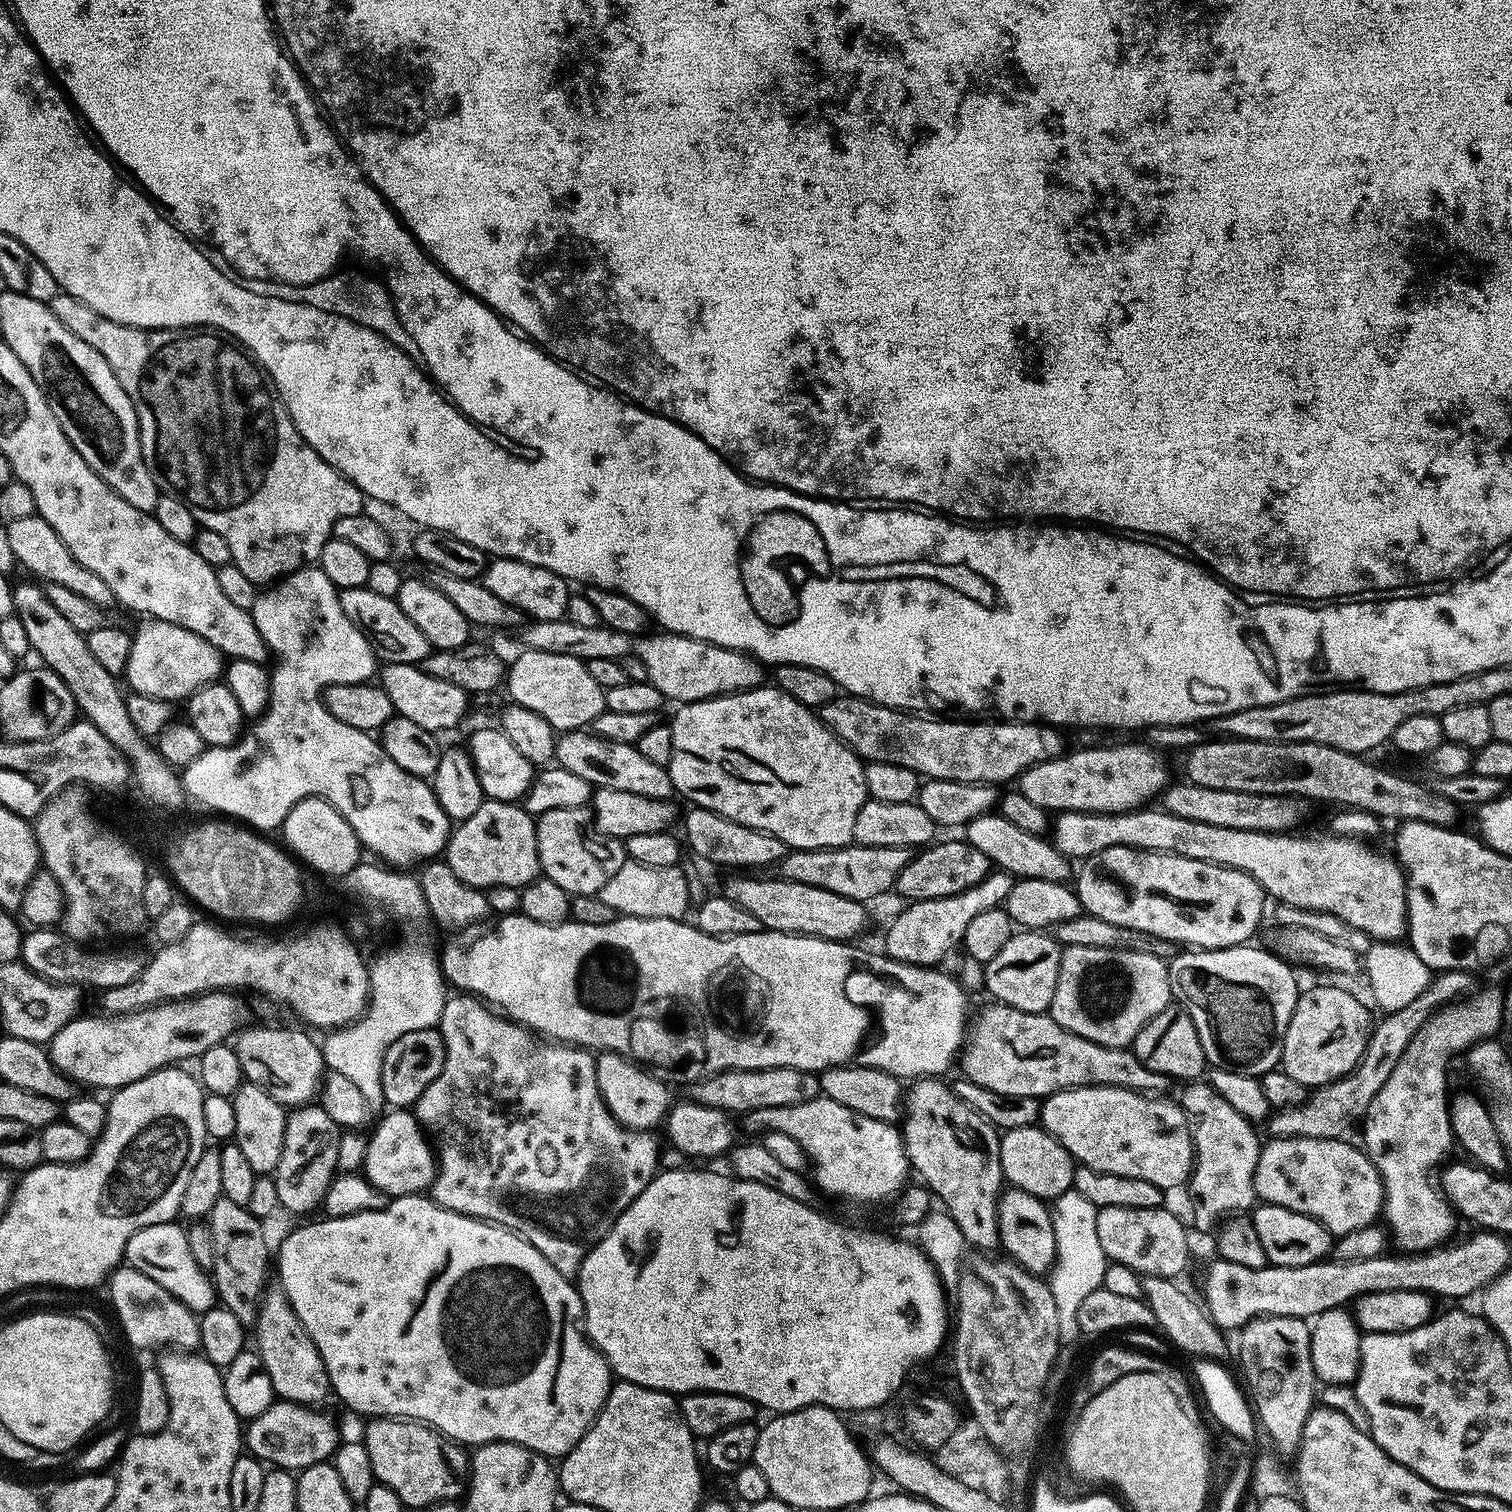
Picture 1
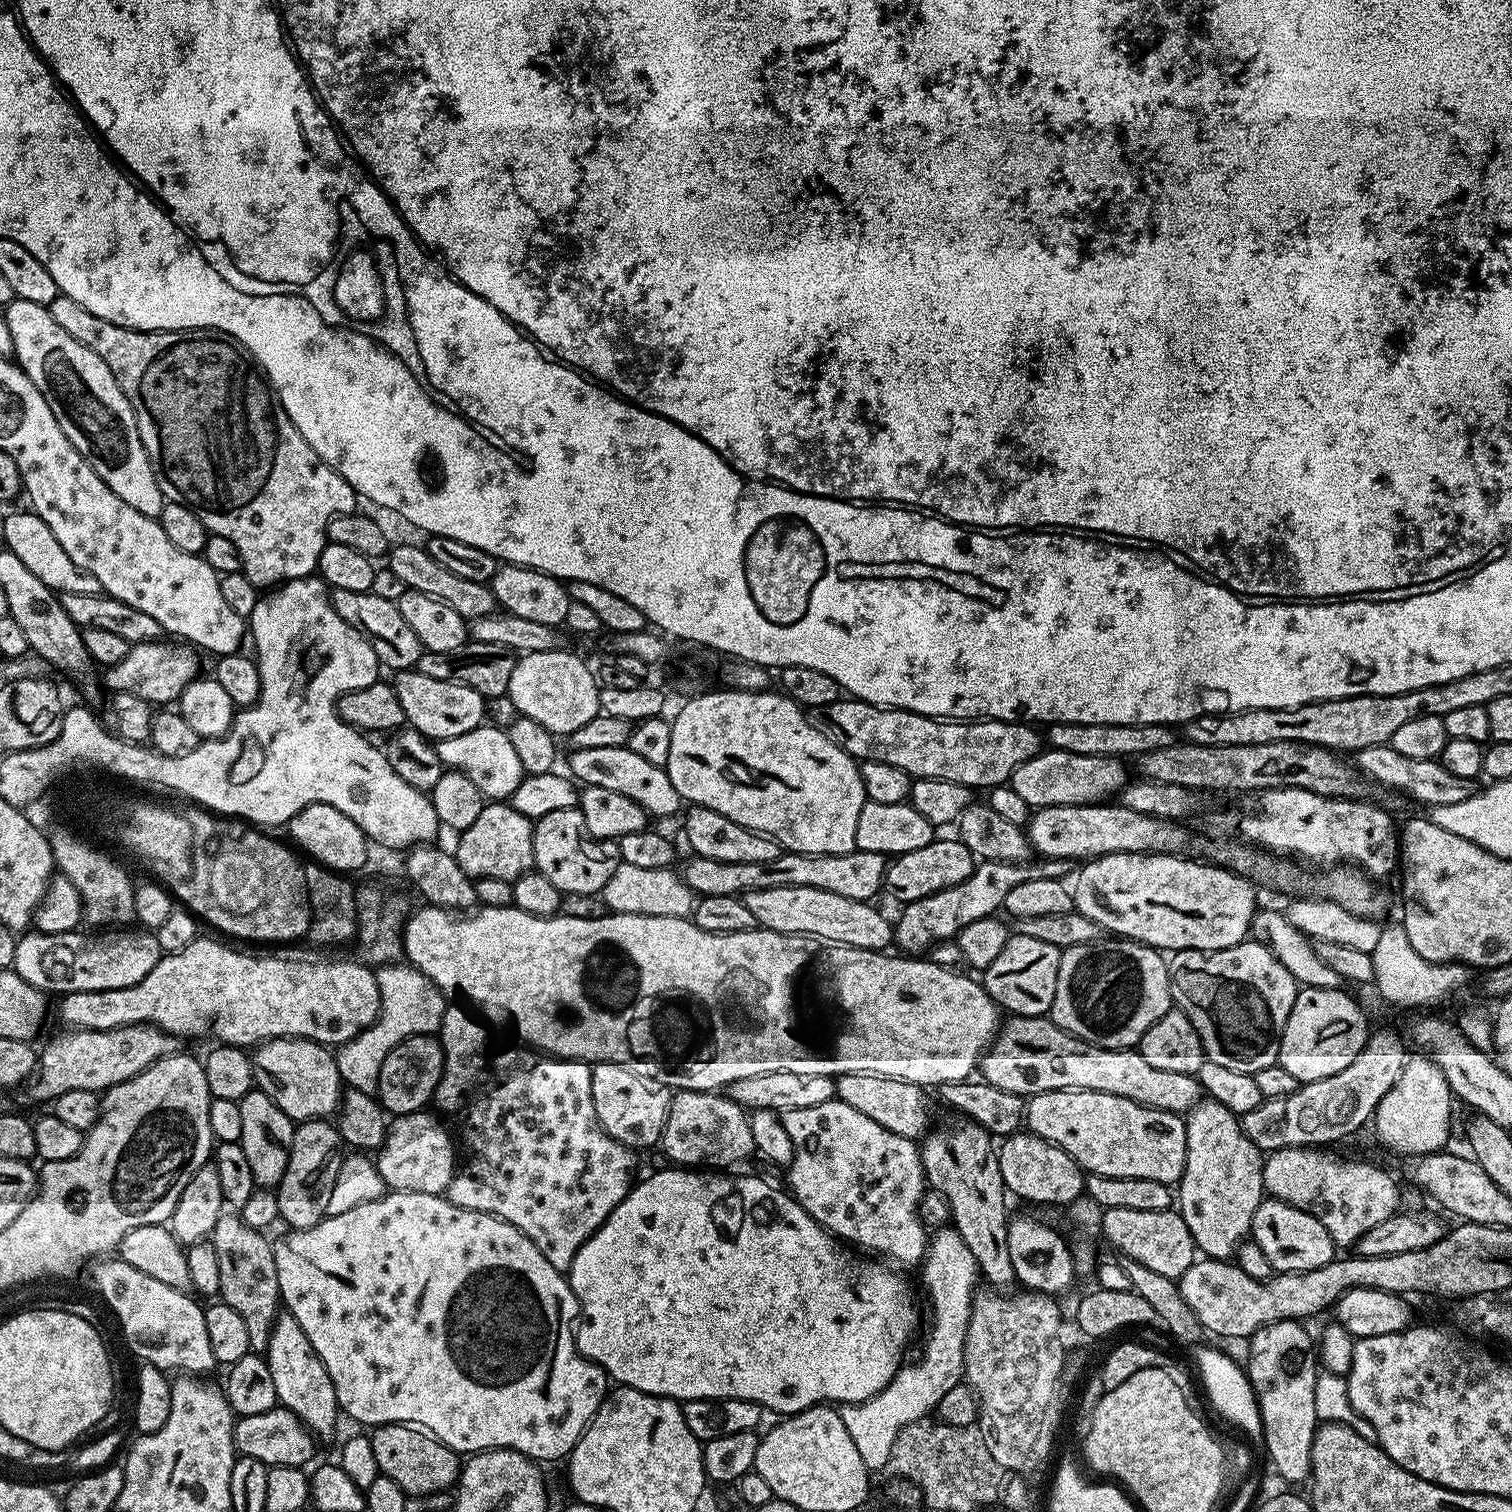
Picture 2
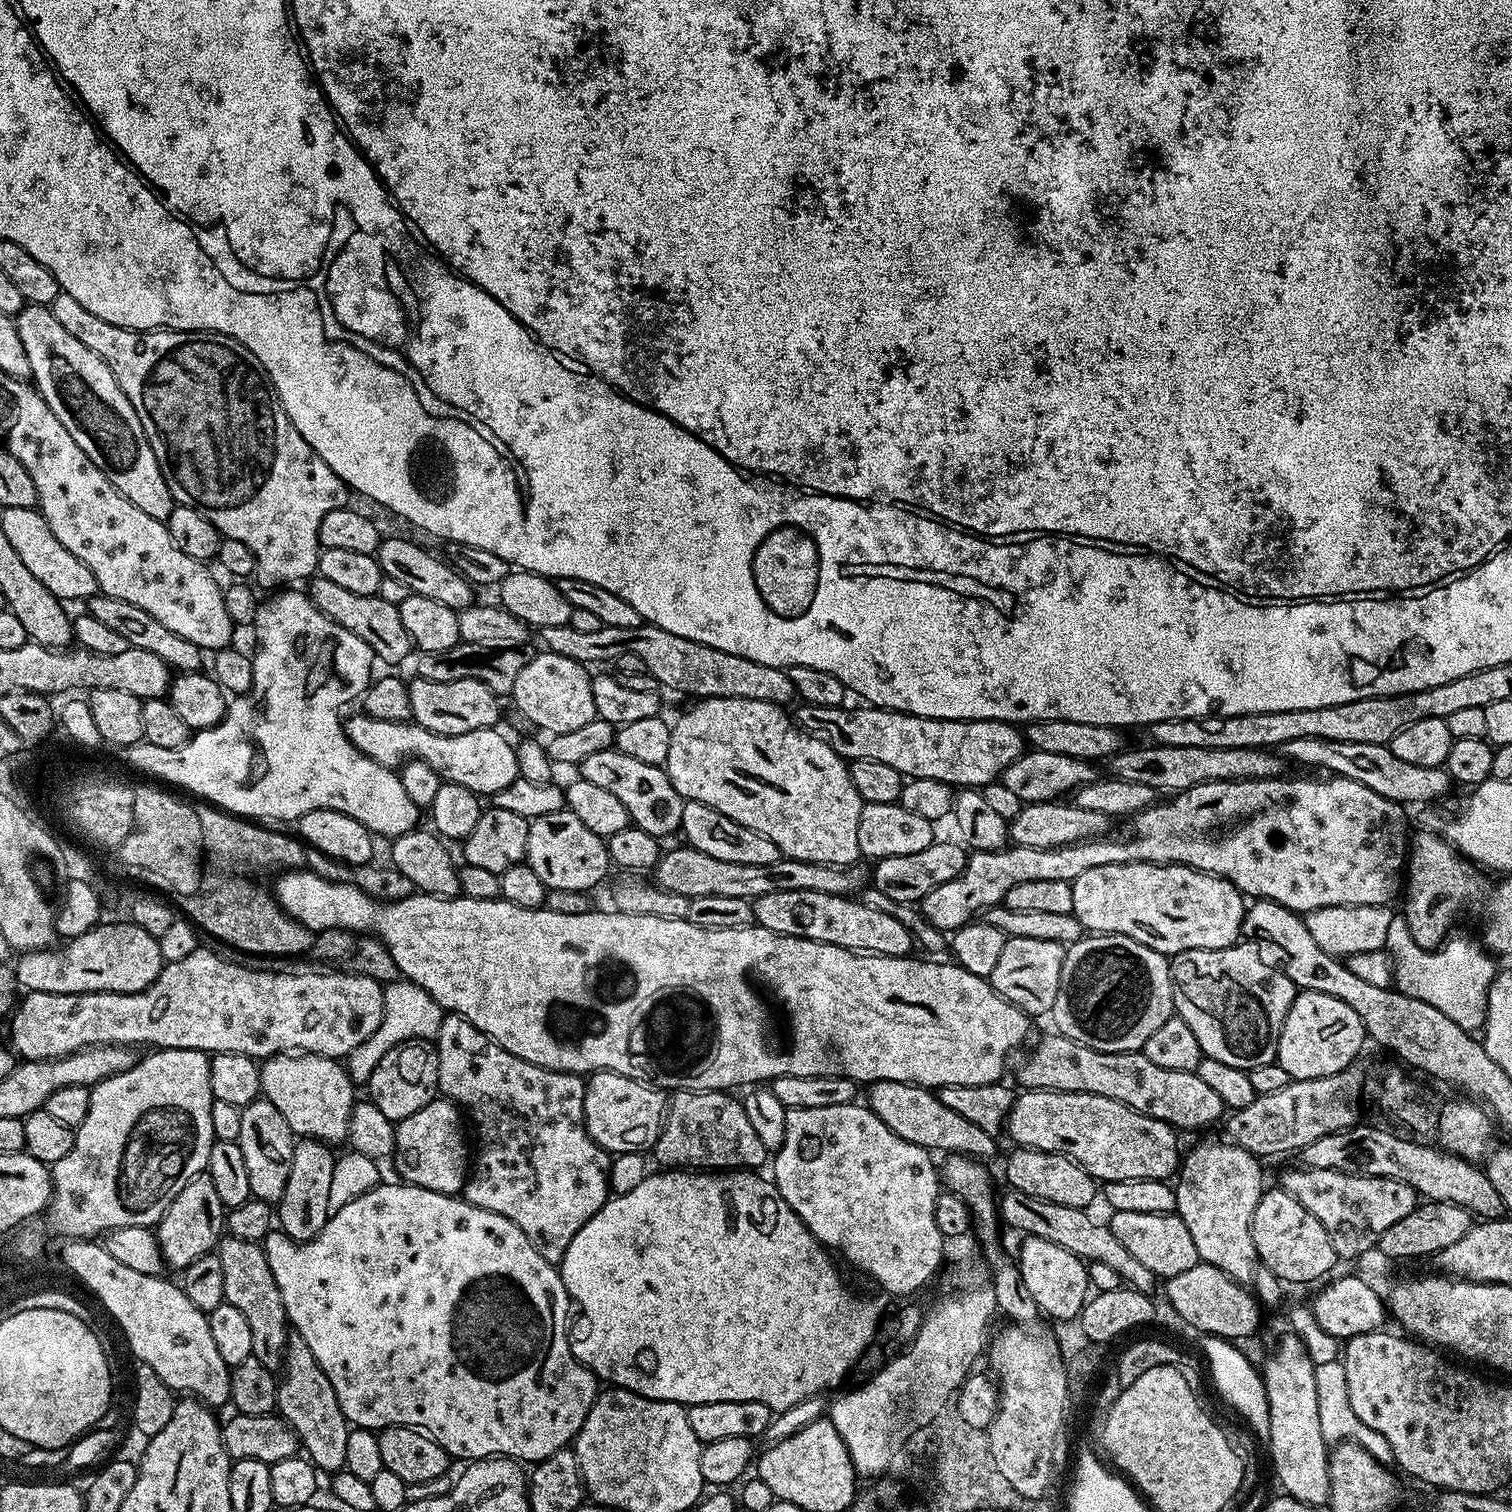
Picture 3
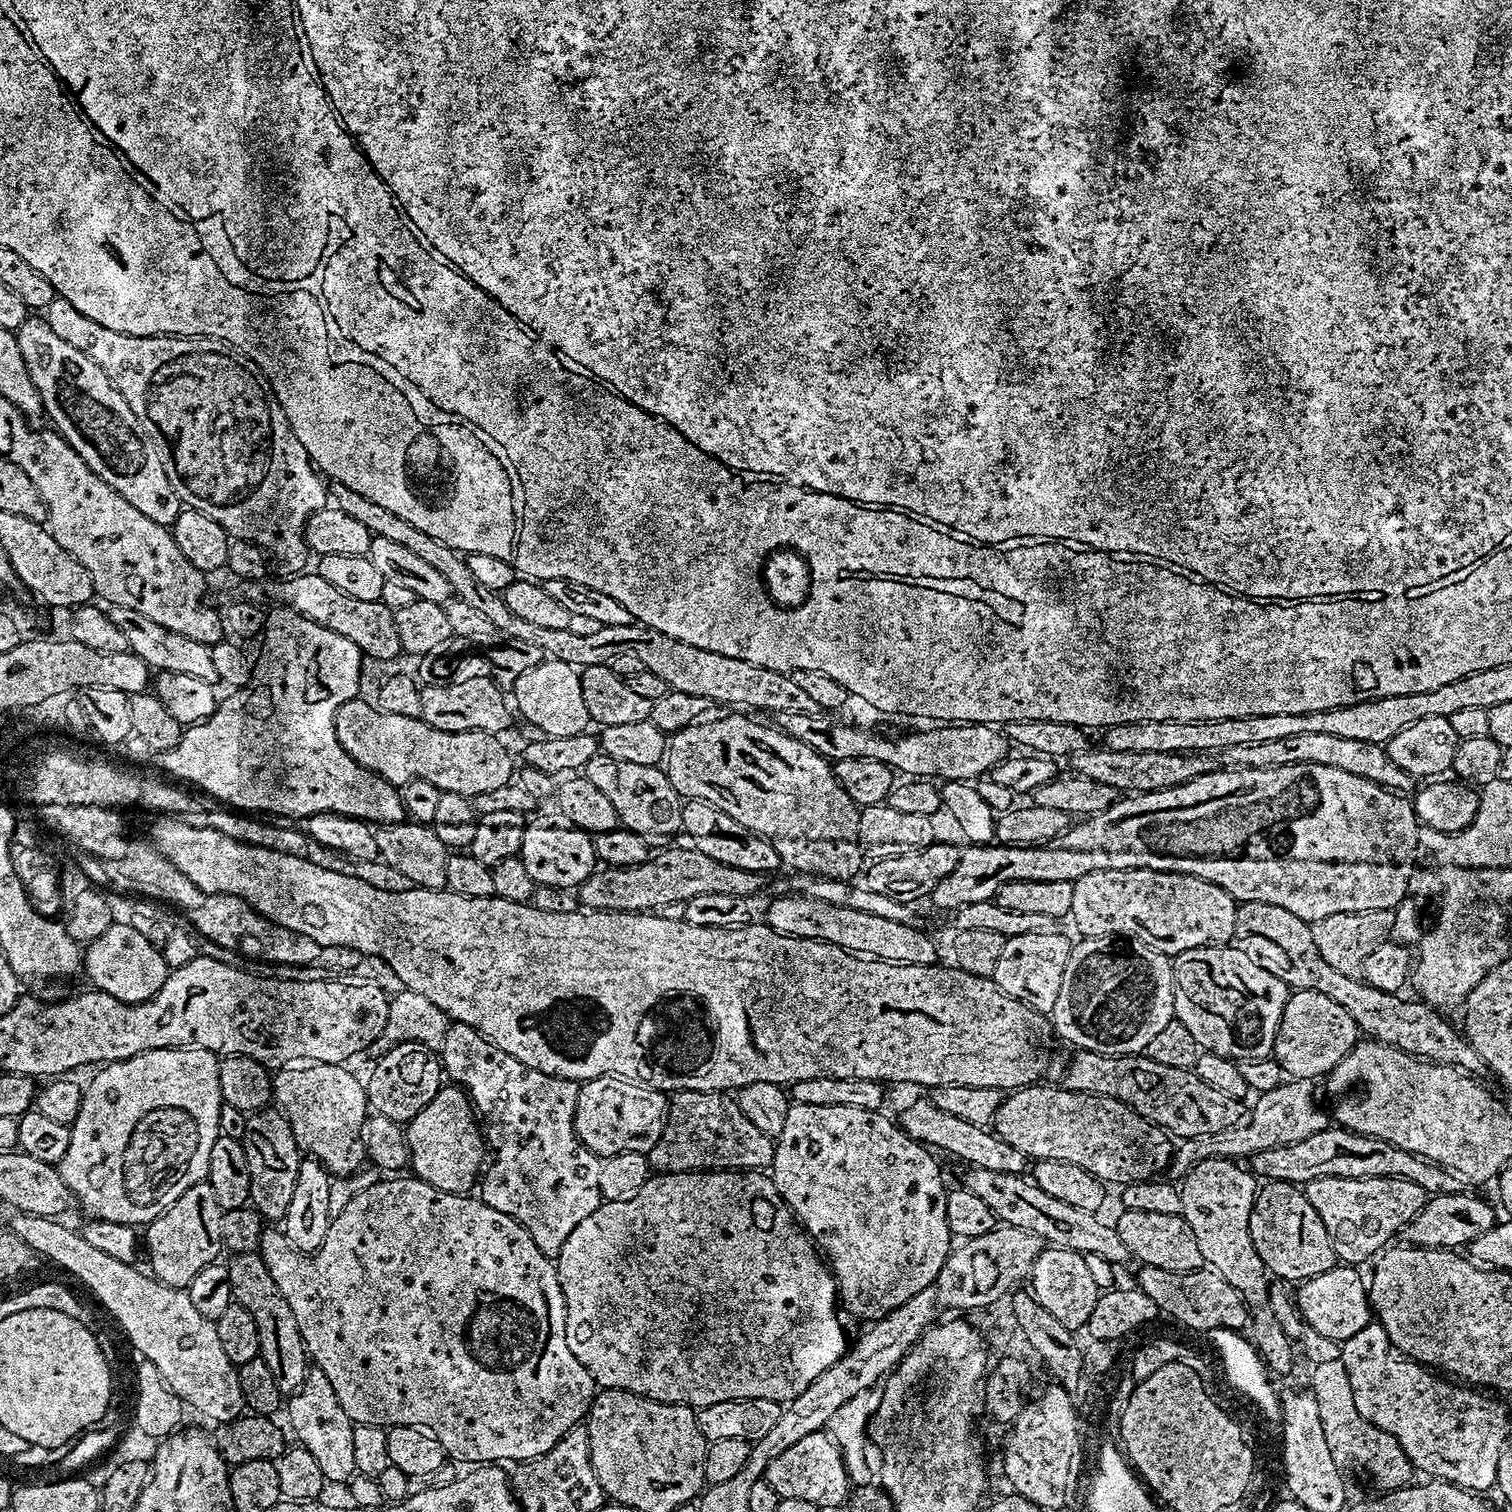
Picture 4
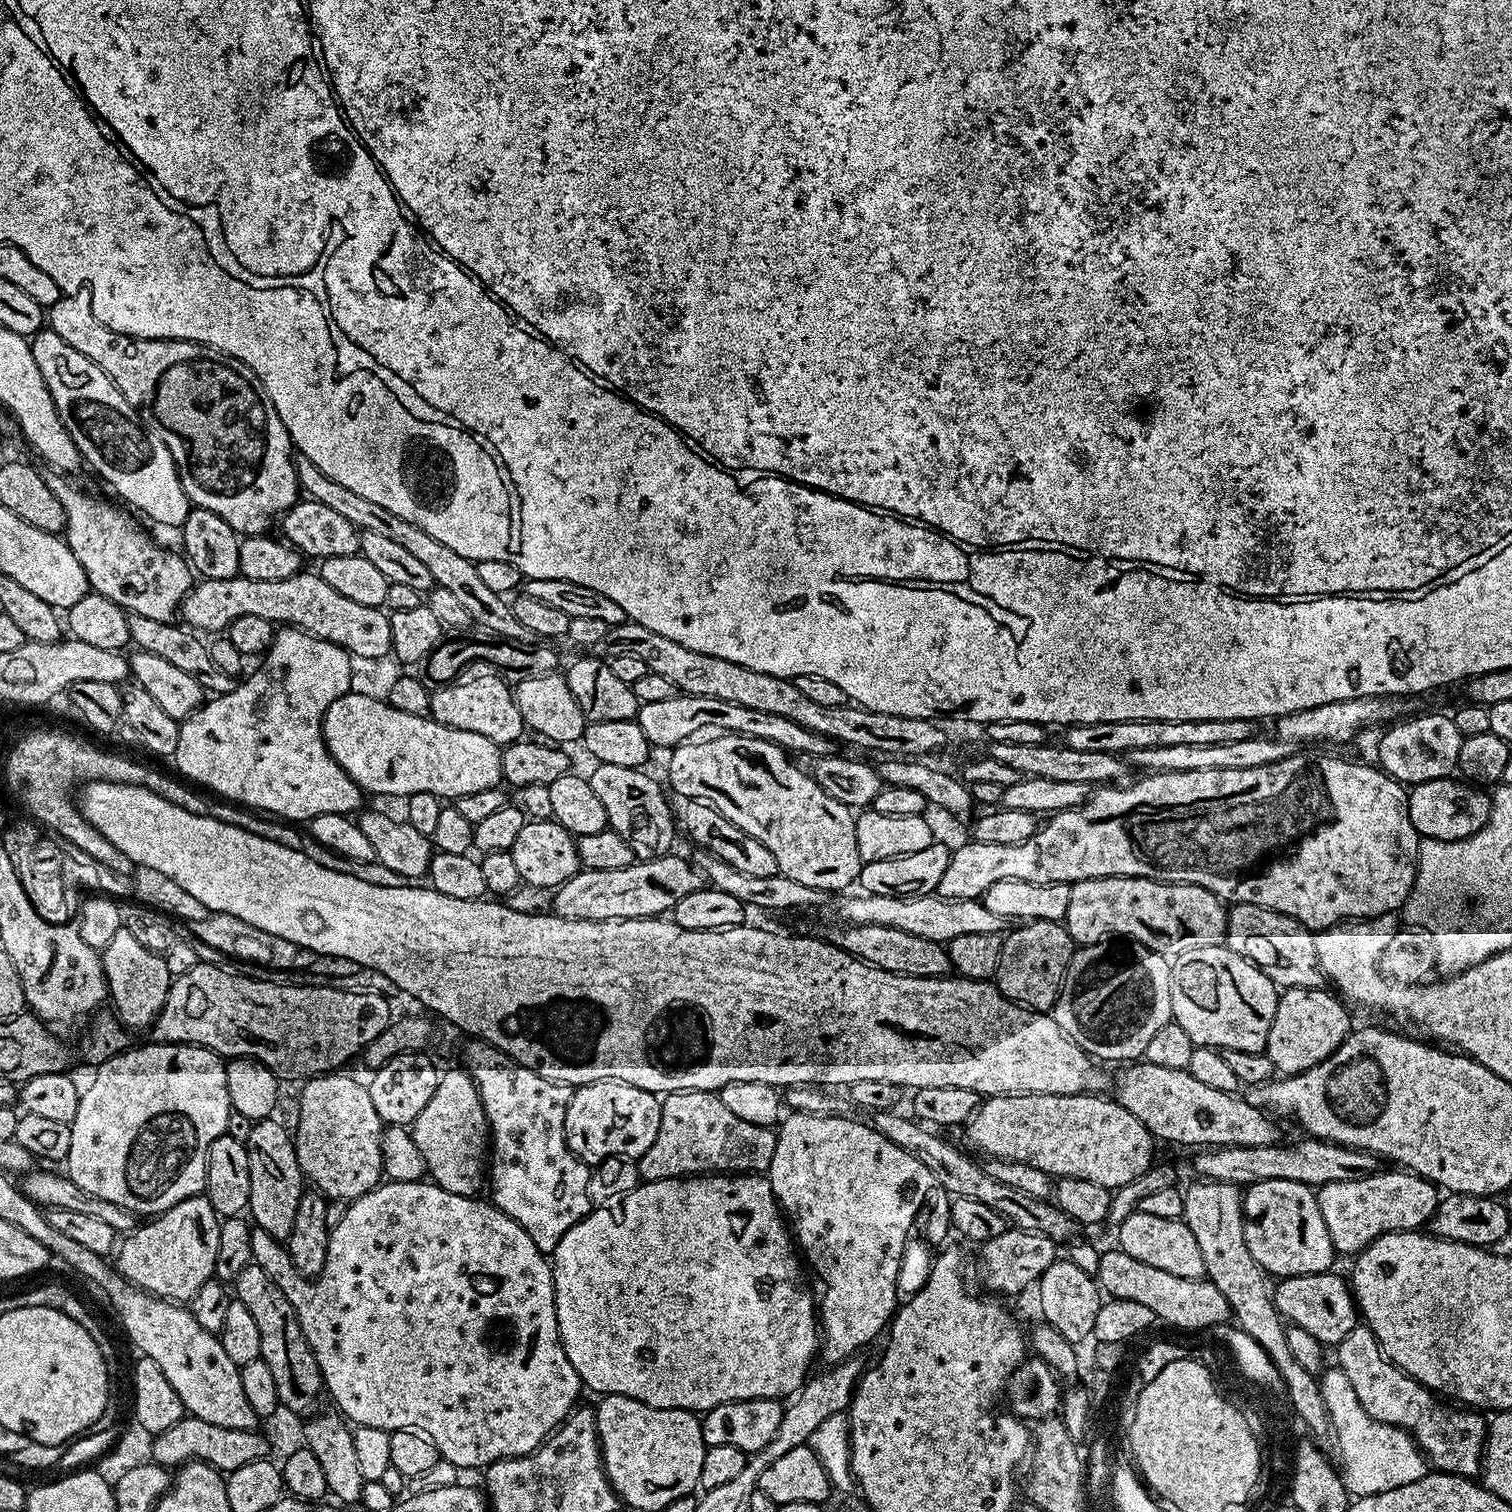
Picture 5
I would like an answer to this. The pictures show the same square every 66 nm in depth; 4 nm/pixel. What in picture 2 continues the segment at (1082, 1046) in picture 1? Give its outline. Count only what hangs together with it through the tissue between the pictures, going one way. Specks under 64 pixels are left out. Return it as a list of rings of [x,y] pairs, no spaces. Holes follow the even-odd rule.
[[[1012,1016],[1001,1023],[995,1040],[983,1053],[978,1072],[985,1084],[1031,1098],[1040,1092],[1101,1092],[1130,1098],[1147,1108],[1187,1114],[1200,1103],[1202,1089],[1196,1076],[1173,1074],[1150,1066],[1138,1050],[1100,1048],[1070,1035],[1044,1016]]]

